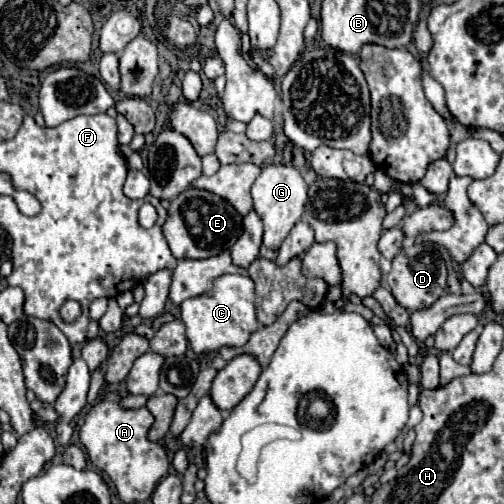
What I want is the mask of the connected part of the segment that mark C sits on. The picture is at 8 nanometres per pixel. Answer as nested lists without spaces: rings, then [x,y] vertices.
[[[224,274],[218,276],[214,280],[214,288],[206,294],[188,298],[180,304],[180,318],[186,324],[186,336],[188,342],[192,346],[194,352],[202,354],[202,352],[218,352],[222,346],[244,346],[250,338],[252,332],[256,332],[260,328],[260,322],[256,320],[256,312],[254,312],[254,284],[246,274]]]

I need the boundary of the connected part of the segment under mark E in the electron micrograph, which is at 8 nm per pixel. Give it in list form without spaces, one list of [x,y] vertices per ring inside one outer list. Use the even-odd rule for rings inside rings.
[[[188,188],[170,202],[168,218],[166,218],[166,224],[162,226],[162,232],[170,244],[172,254],[178,260],[180,258],[208,258],[224,250],[230,250],[236,238],[240,236],[240,226],[242,226],[240,214],[226,200],[206,190]]]

